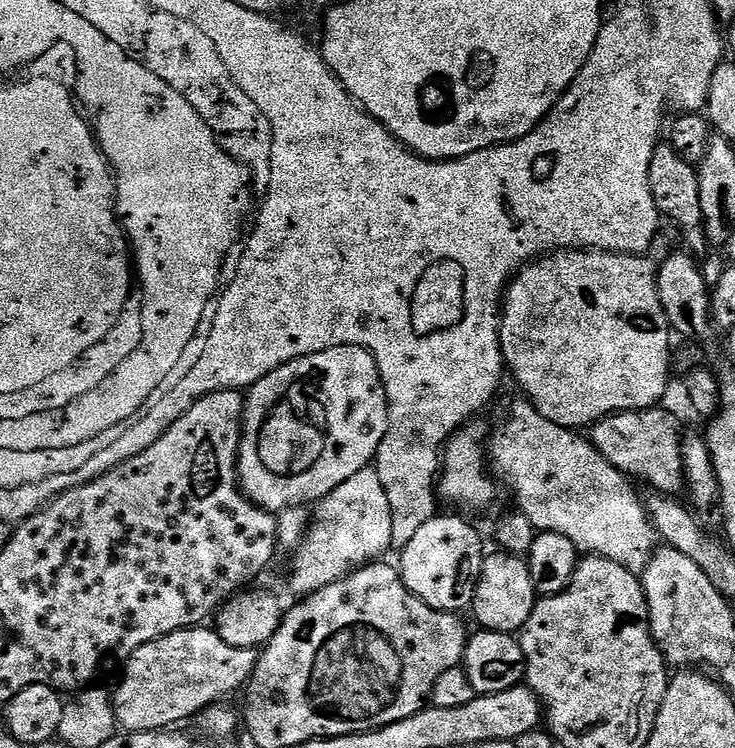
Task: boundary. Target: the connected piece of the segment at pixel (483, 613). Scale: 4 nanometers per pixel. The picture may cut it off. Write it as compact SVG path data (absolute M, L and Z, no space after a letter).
M499 550L493 553L493 556L491 553L484 557L470 612L471 615L476 615L476 620L480 623L477 625L481 629L516 634L523 629L536 605L538 597L534 582L530 578L527 559Z

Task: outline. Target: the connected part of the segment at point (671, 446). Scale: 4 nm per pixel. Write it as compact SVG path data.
M664 406L644 408L641 412L613 412L611 416L604 416L597 420L590 428L590 439L592 445L600 451L602 458L610 462L616 469L624 473L633 481L641 480L644 484L652 487L651 491L656 494L663 494L669 498L677 495L676 491L685 487L684 482L684 459L682 458L682 431L676 416L667 412Z

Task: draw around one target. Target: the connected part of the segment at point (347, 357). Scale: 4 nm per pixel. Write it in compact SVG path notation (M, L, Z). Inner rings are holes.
M334 346L286 362L282 366L278 366L278 370L266 374L266 378L262 378L247 389L244 396L244 418L240 425L240 456L236 460L240 491L253 504L257 504L259 508L265 508L267 512L273 514L279 514L287 508L315 505L317 501L330 494L335 487L353 477L358 470L369 467L375 461L376 451L387 429L388 399L386 398L386 390L382 386L382 378L378 374L378 362L374 362L374 358L362 346Z

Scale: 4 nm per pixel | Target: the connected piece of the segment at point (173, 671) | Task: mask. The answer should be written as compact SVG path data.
M208 626L183 628L177 632L166 634L154 642L146 642L146 646L138 646L138 650L134 650L127 657L126 663L128 663L128 665L126 665L124 668L124 677L121 678L120 685L117 686L116 692L114 688L114 703L116 705L117 725L119 725L119 727L126 732L158 732L161 730L171 729L173 726L183 725L180 724L183 722L183 720L188 720L191 718L191 716L193 716L193 718L199 717L201 713L203 713L204 709L211 708L219 705L221 702L227 701L224 699L226 699L231 692L238 691L237 693L239 693L241 689L247 685L248 679L252 677L252 672L256 669L257 655L258 652L255 648L242 649L238 646L230 646L229 643L224 642L222 638L219 637L216 631Z

